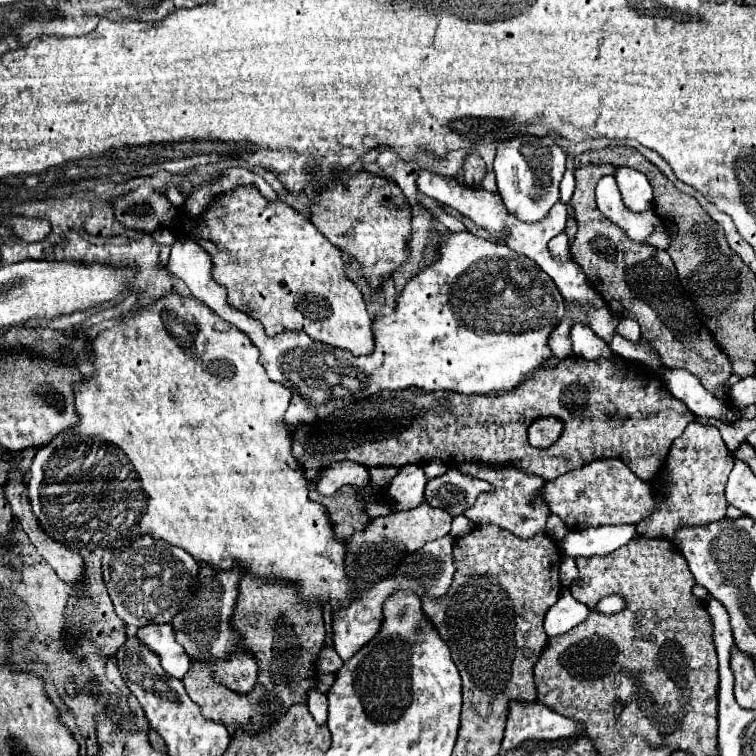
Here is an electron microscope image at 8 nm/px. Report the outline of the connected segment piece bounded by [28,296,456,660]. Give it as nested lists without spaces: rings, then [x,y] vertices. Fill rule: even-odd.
[[[168,296],[162,298],[160,302],[154,302],[152,306],[140,308],[134,312],[132,318],[120,320],[116,326],[102,330],[94,342],[94,368],[96,374],[92,378],[86,378],[80,386],[76,386],[76,412],[80,416],[80,424],[74,426],[72,430],[66,430],[64,434],[58,434],[48,446],[36,450],[36,456],[32,460],[30,472],[28,472],[28,496],[32,502],[32,510],[40,520],[40,526],[48,536],[60,544],[66,546],[76,546],[76,544],[94,544],[98,546],[100,542],[112,544],[116,540],[136,540],[142,534],[150,534],[154,540],[164,540],[172,546],[184,548],[188,554],[192,554],[198,562],[208,564],[216,572],[226,572],[232,568],[238,568],[242,574],[250,574],[254,578],[262,580],[282,580],[282,582],[292,582],[298,586],[298,592],[304,600],[304,606],[310,608],[310,602],[316,602],[318,608],[326,610],[330,606],[330,616],[332,616],[332,640],[334,640],[334,650],[342,660],[352,658],[354,652],[358,652],[362,646],[366,646],[376,632],[380,632],[382,622],[384,622],[384,602],[398,590],[412,592],[416,596],[430,596],[430,598],[442,598],[454,578],[456,564],[452,556],[452,536],[442,536],[434,542],[424,544],[420,550],[404,556],[394,572],[390,576],[380,578],[378,582],[372,582],[370,588],[358,596],[350,598],[346,592],[346,586],[354,584],[354,578],[350,578],[344,572],[344,562],[348,554],[346,542],[340,542],[334,538],[334,524],[330,520],[328,508],[324,504],[318,504],[308,498],[308,478],[300,462],[292,454],[292,430],[282,422],[284,412],[288,410],[290,404],[290,390],[282,386],[280,382],[272,382],[266,374],[266,368],[260,364],[260,352],[252,344],[252,340],[236,330],[236,326],[224,322],[212,310],[208,310],[204,304],[198,304],[194,298],[186,296]]]

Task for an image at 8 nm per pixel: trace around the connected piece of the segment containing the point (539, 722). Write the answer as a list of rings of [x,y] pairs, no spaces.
[[[514,702],[508,708],[506,730],[500,748],[522,748],[522,744],[528,740],[532,742],[528,742],[526,748],[534,748],[536,740],[556,740],[560,736],[576,734],[584,734],[584,728],[580,728],[580,724],[576,722],[570,722],[570,718],[564,718],[554,710],[548,710],[548,706],[542,706],[540,702]]]

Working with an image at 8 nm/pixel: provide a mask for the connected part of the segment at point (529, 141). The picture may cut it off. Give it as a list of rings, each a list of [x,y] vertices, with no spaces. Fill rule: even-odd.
[[[516,136],[500,142],[494,160],[494,174],[498,180],[498,194],[508,212],[522,222],[540,222],[550,208],[560,200],[560,180],[566,170],[566,154],[554,144],[550,136]]]

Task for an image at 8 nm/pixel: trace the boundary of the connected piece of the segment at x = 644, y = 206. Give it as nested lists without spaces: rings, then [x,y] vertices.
[[[618,168],[614,178],[616,178],[618,186],[620,186],[624,204],[630,210],[644,212],[644,210],[652,210],[654,208],[652,186],[650,186],[648,178],[642,172],[632,170],[632,168]]]

